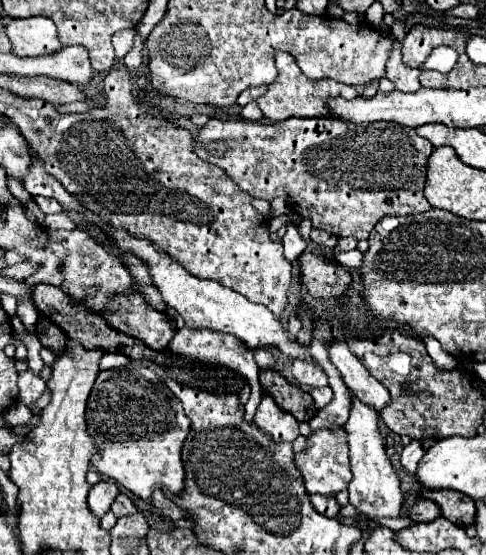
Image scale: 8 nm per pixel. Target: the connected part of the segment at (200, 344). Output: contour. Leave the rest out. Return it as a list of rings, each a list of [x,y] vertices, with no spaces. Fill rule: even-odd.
[[[180,328],[176,332],[176,336],[172,338],[170,342],[170,350],[176,352],[176,354],[182,354],[182,356],[188,356],[188,358],[196,358],[196,360],[208,360],[208,362],[218,362],[218,364],[224,364],[236,372],[240,372],[242,376],[246,376],[252,392],[256,392],[256,396],[250,396],[250,400],[246,402],[246,422],[252,422],[254,418],[254,412],[260,404],[260,398],[262,398],[262,384],[260,384],[260,368],[254,360],[254,354],[250,348],[246,348],[246,344],[232,336],[232,334],[222,334],[222,332],[214,332],[214,330],[198,330],[198,328]]]

